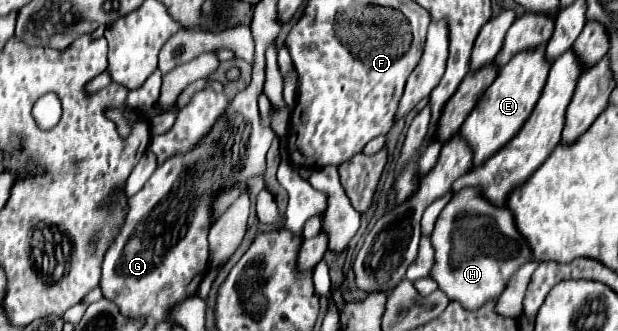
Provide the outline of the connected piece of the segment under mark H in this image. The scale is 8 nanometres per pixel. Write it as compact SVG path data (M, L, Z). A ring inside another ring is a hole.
M462 189L462 193L458 193L458 197L454 197L454 201L442 209L432 233L432 247L436 249L432 279L448 295L450 301L458 301L464 309L480 309L486 301L498 299L510 277L524 263L532 261L532 249L518 231L510 209L494 209L494 205L486 205L486 201L478 201L478 193L474 193L474 189Z

